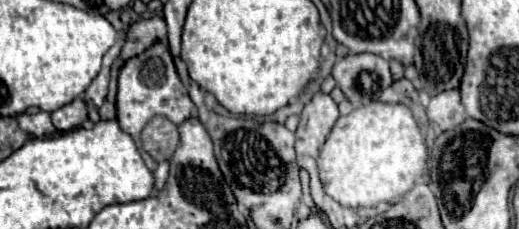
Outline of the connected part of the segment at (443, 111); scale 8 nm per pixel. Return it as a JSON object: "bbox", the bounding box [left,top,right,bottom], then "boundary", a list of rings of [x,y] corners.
{"bbox":[426,91,466,131],"boundary":[[[444,91],[432,97],[426,113],[438,131],[450,131],[452,127],[458,127],[466,119],[464,107],[460,103],[460,91]]]}

